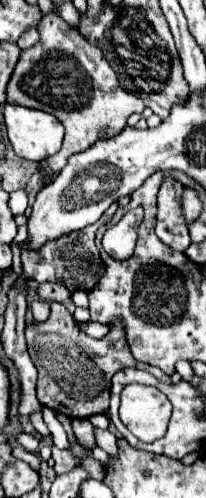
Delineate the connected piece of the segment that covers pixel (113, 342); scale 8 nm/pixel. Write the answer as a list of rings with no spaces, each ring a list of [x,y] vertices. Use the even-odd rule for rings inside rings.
[[[51,303],[49,319],[43,323],[33,321],[31,325],[27,325],[25,339],[27,339],[29,355],[39,373],[37,399],[45,407],[49,407],[55,413],[61,413],[69,419],[105,413],[109,407],[111,377],[123,367],[145,369],[160,381],[172,385],[170,376],[158,367],[149,364],[143,365],[133,359],[129,343],[127,343],[127,335],[125,335],[125,325],[121,321],[111,323],[109,333],[103,339],[91,339],[75,327],[73,315],[67,311],[65,305]]]

